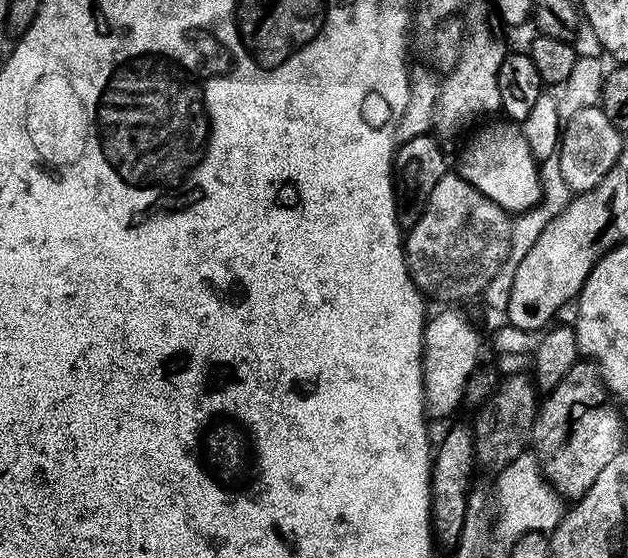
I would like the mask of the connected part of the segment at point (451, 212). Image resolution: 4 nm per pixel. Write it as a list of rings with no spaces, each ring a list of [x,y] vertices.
[[[448,183],[432,187],[418,222],[407,229],[402,243],[404,261],[416,289],[429,301],[460,302],[456,300],[479,297],[490,278],[498,274],[510,246],[512,224],[509,213],[474,186]]]

